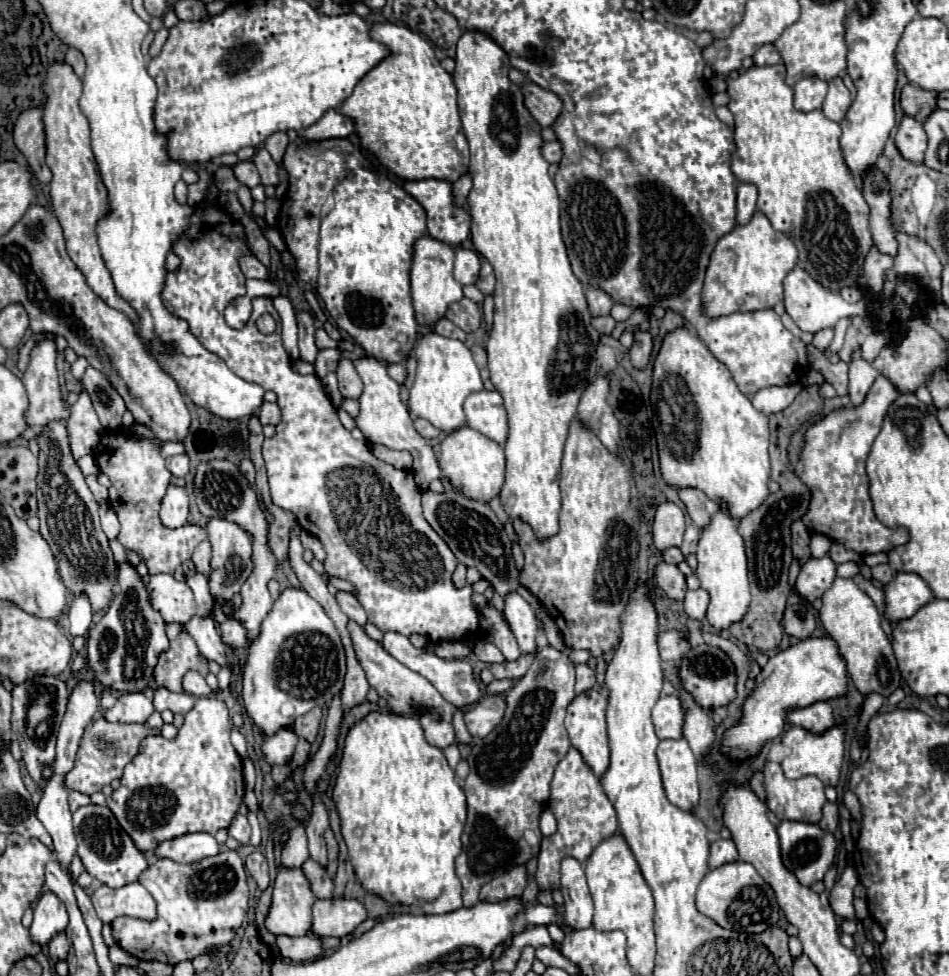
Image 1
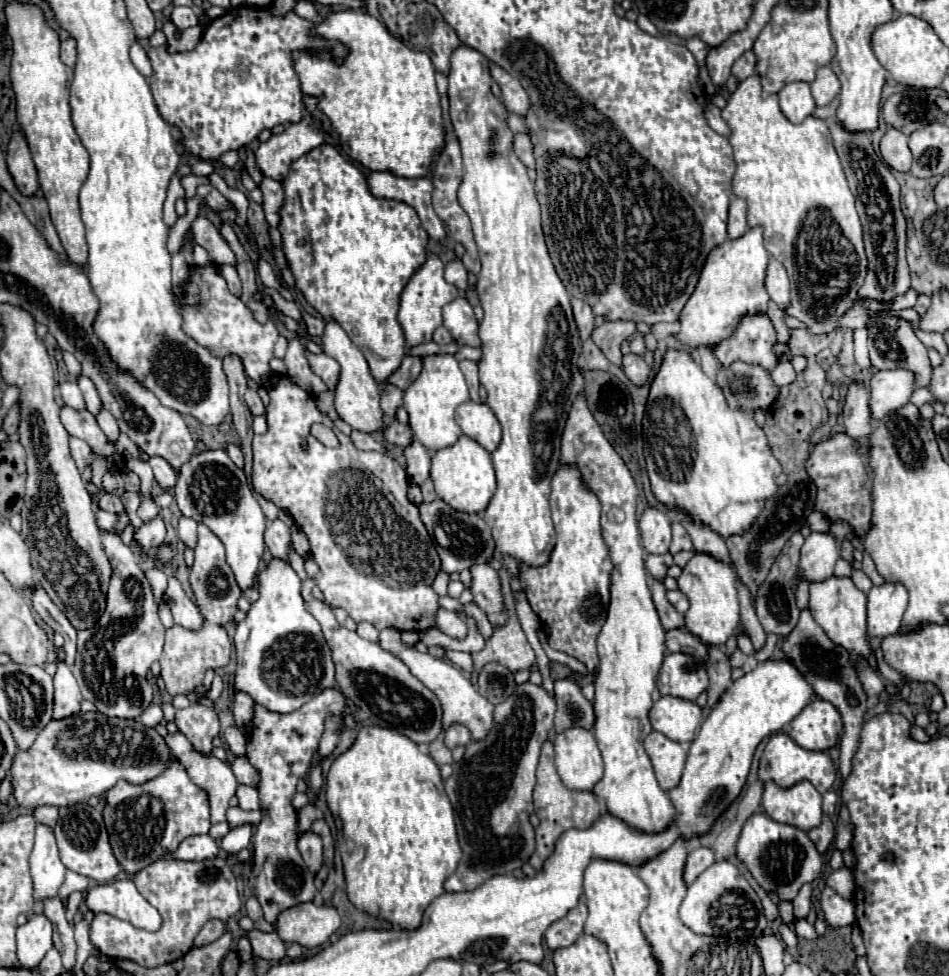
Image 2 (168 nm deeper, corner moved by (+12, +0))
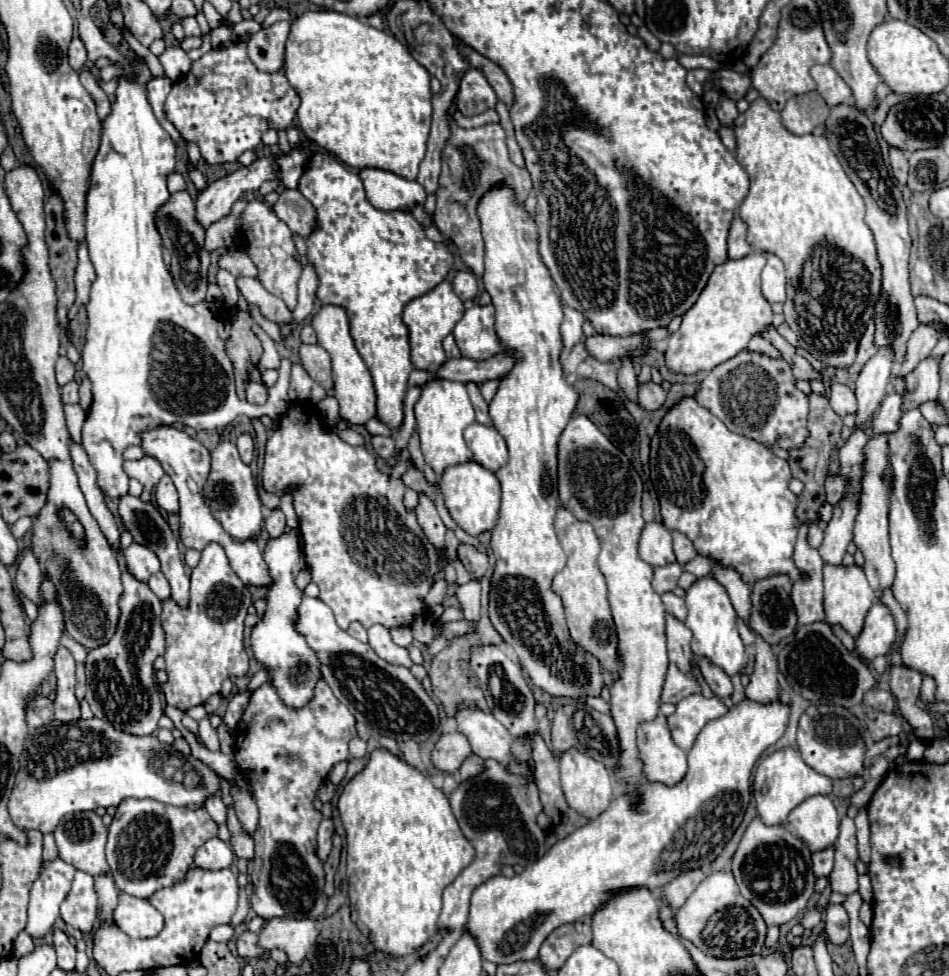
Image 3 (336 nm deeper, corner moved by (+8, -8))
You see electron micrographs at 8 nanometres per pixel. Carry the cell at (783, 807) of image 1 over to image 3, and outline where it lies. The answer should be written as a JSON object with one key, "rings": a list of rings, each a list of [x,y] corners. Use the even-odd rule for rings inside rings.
{"rings":[[[813,795],[789,813],[783,827],[793,831],[809,851],[821,851],[839,835],[837,809],[827,795]]]}

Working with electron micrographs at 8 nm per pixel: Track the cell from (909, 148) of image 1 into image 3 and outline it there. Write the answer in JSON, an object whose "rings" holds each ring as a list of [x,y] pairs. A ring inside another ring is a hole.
{"rings":[[[891,147],[889,151],[889,161],[891,161],[891,169],[893,169],[893,177],[899,181],[899,183],[907,183],[907,173],[909,173],[909,161],[907,161],[907,153],[897,149],[897,147]]]}

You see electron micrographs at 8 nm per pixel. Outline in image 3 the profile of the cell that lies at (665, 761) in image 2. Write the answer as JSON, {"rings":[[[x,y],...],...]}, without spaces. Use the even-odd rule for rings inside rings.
{"rings":[[[659,715],[655,721],[641,723],[637,735],[645,737],[639,751],[647,779],[651,783],[677,785],[687,773],[687,753],[673,743],[665,717]]]}

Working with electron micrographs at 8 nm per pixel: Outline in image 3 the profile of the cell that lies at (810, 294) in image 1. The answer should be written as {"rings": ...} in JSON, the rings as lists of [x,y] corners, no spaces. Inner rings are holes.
{"rings":[[[767,255],[767,265],[761,275],[761,289],[763,295],[769,303],[785,303],[785,287],[787,287],[787,277],[785,277],[785,267],[781,259],[775,255]]]}

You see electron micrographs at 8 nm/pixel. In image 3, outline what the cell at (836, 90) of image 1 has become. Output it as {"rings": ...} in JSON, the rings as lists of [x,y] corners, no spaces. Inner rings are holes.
{"rings":[[[815,65],[811,69],[811,77],[817,83],[817,93],[825,99],[829,107],[851,103],[851,89],[849,85],[833,71],[831,65]]]}

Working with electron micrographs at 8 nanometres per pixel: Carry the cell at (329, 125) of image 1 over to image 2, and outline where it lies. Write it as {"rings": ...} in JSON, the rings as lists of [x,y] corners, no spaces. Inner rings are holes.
{"rings":[[[305,115],[299,123],[289,123],[283,133],[273,135],[261,143],[255,151],[255,163],[263,177],[283,181],[289,173],[293,159],[299,159],[307,151],[319,147],[325,141],[325,131],[311,115]]]}

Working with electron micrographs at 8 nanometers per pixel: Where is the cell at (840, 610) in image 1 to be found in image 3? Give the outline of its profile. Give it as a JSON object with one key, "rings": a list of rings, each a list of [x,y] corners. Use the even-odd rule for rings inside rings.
{"rings":[[[825,565],[823,567],[823,585],[825,585],[825,593],[823,593],[823,611],[825,611],[825,623],[827,625],[839,625],[843,627],[851,637],[859,637],[859,633],[863,631],[863,621],[867,611],[873,605],[875,599],[875,591],[869,587],[863,569],[851,565],[851,567],[833,567],[833,565]]]}

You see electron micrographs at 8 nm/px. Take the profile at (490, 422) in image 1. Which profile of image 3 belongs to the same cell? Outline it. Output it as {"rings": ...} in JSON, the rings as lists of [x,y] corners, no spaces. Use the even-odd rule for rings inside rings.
{"rings":[[[471,423],[465,429],[465,441],[473,451],[473,459],[489,471],[497,471],[507,463],[505,439],[493,425]]]}

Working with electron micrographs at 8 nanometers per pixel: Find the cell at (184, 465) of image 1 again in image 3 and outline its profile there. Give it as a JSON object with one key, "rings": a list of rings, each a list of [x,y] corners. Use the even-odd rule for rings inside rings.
{"rings":[[[163,475],[161,481],[157,483],[155,487],[155,499],[157,499],[157,505],[161,509],[165,509],[167,513],[177,513],[179,511],[179,501],[177,501],[177,489],[171,481],[169,475]]]}

